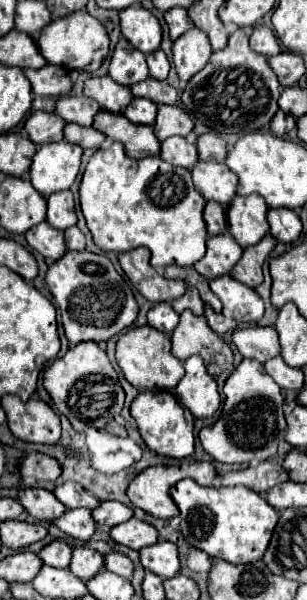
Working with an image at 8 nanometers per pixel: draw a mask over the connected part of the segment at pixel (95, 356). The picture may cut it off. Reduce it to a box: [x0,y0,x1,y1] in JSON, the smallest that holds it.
[43,342,125,432]

